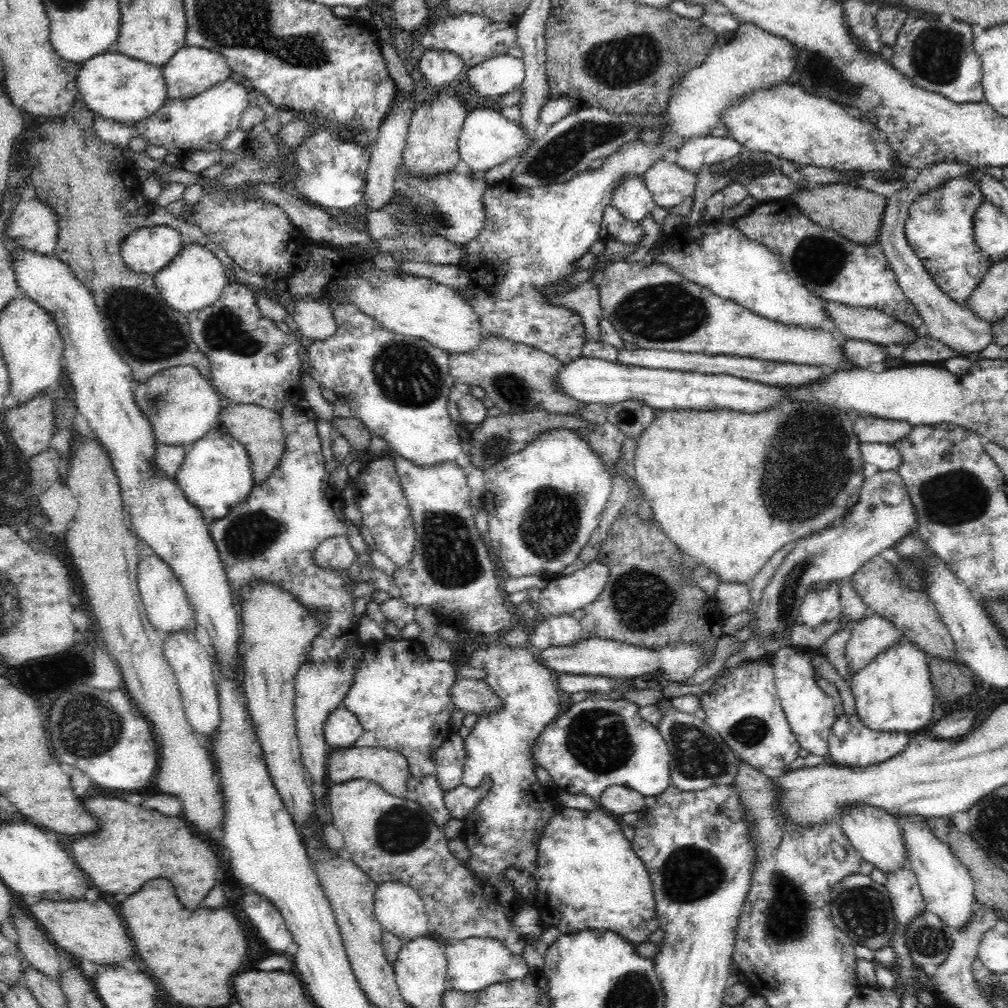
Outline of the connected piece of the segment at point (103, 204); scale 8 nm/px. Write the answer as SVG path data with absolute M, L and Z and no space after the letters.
M79 99L66 112L66 116L46 118L44 123L35 130L26 148L28 160L32 164L32 184L38 192L36 198L40 202L51 204L51 209L57 214L59 225L57 226L55 254L71 268L72 274L84 286L89 287L100 314L104 316L103 321L110 334L110 342L124 362L129 364L134 371L135 380L145 381L156 372L180 365L193 366L204 377L210 378L208 357L204 356L192 342L186 316L180 316L178 312L172 312L172 310L164 310L164 302L156 294L156 286L154 286L152 278L138 278L140 274L129 269L121 257L120 244L124 242L126 236L130 236L139 228L154 225L152 221L148 220L151 204L146 202L146 198L140 191L131 194L135 187L135 184L128 178L132 172L132 166L126 160L127 157L122 154L121 148L106 143L96 136L93 129L96 115L86 106L86 103Z

